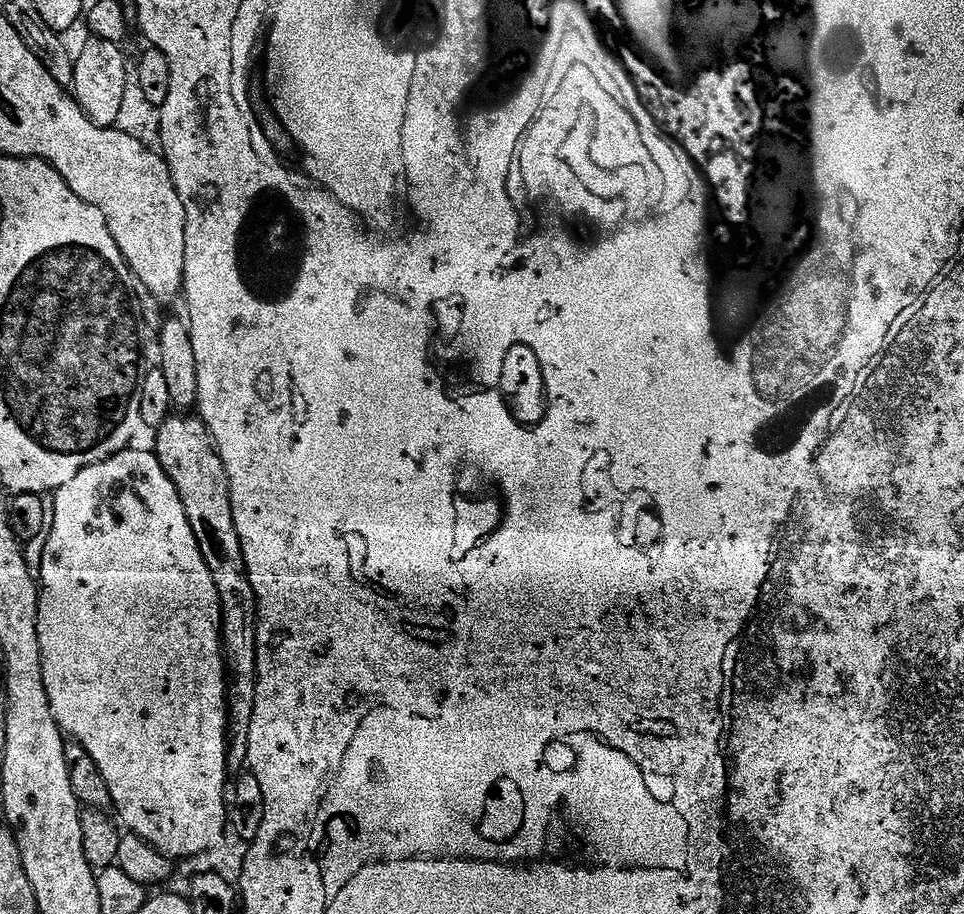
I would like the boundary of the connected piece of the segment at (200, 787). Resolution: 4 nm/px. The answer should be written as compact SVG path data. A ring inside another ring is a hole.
M129 446L119 452L113 452L111 456L105 456L103 460L98 460L94 464L88 464L81 472L74 474L70 482L66 482L61 488L56 489L54 499L50 504L50 527L48 529L48 541L46 550L42 554L38 565L38 584L40 590L40 609L38 610L38 642L40 643L40 657L42 658L42 678L46 686L48 695L48 705L54 714L57 726L65 737L71 738L75 743L80 744L94 758L94 766L106 778L106 790L110 790L110 798L114 805L114 812L124 819L123 827L139 840L144 841L149 848L161 856L172 860L191 861L193 857L202 854L203 851L218 847L224 841L226 833L230 828L230 780L228 784L228 745L230 743L230 711L228 712L228 696L230 700L230 680L226 675L226 649L222 643L222 613L220 610L220 594L218 586L214 582L214 574L210 572L210 566L200 549L200 540L196 536L194 525L186 514L186 506L180 497L179 490L172 479L168 476L168 471L160 465L160 459L155 451L139 452L136 446Z

